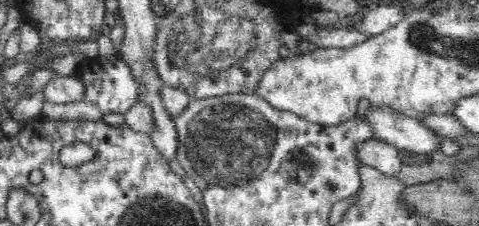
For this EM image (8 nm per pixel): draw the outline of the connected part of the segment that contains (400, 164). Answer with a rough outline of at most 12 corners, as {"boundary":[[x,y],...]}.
{"boundary":[[376,139],[357,144],[361,165],[389,177],[405,166],[399,149]]}

